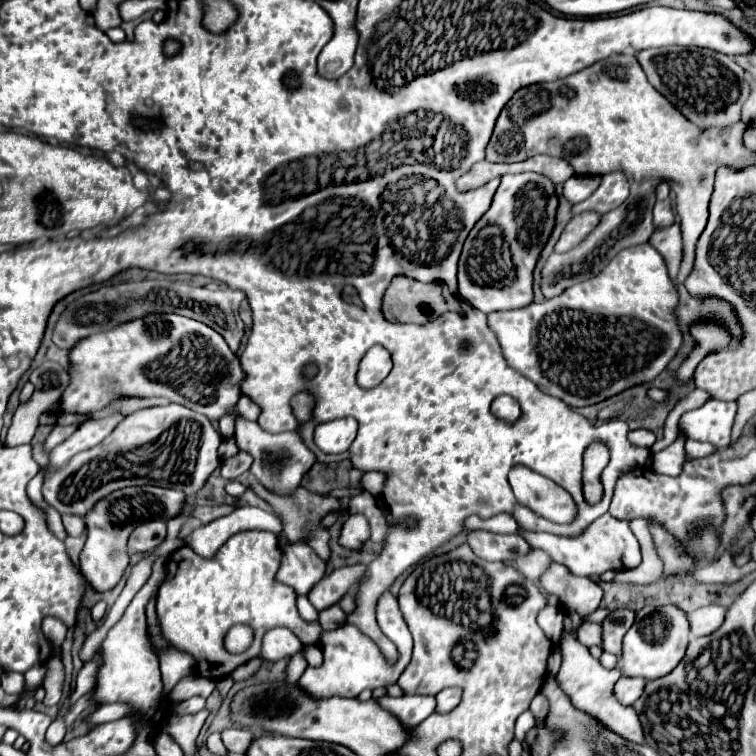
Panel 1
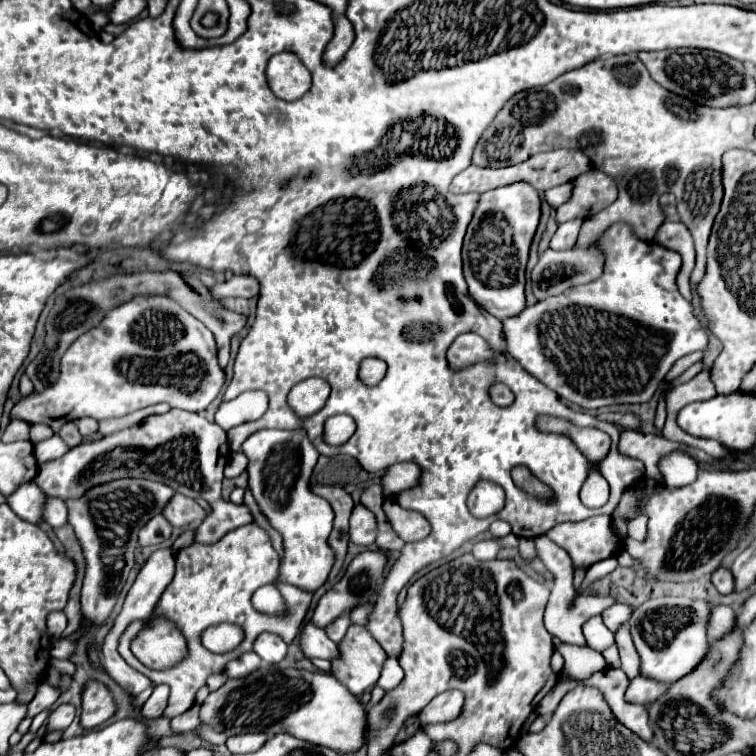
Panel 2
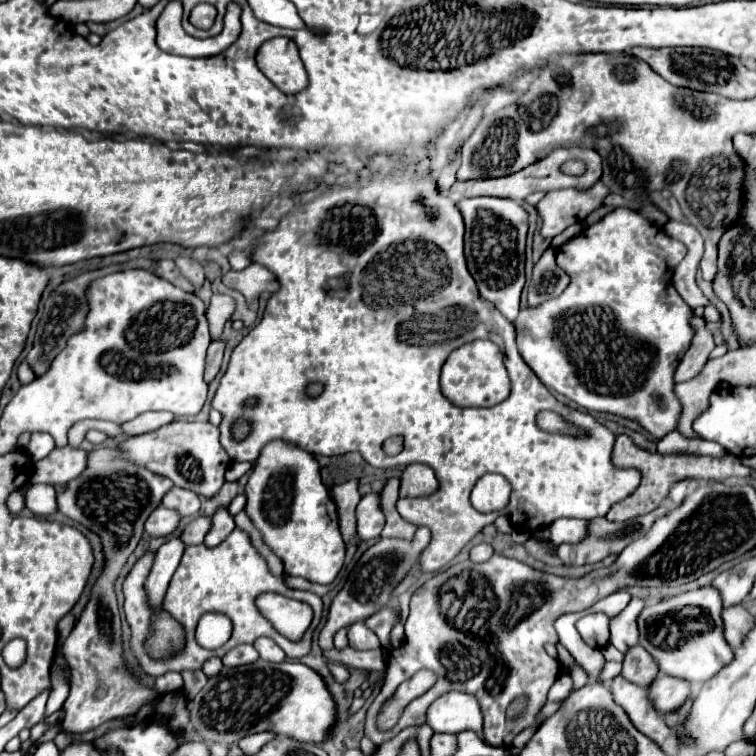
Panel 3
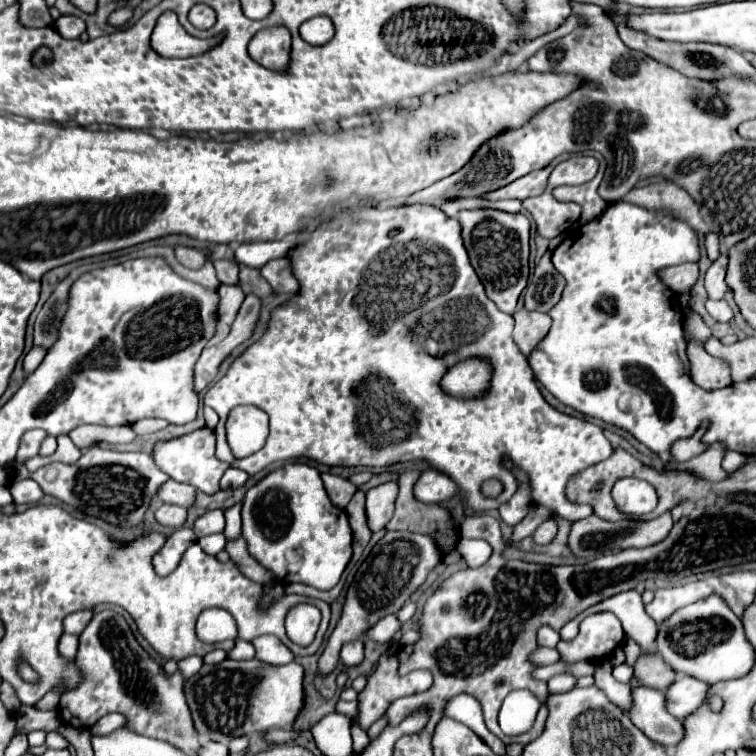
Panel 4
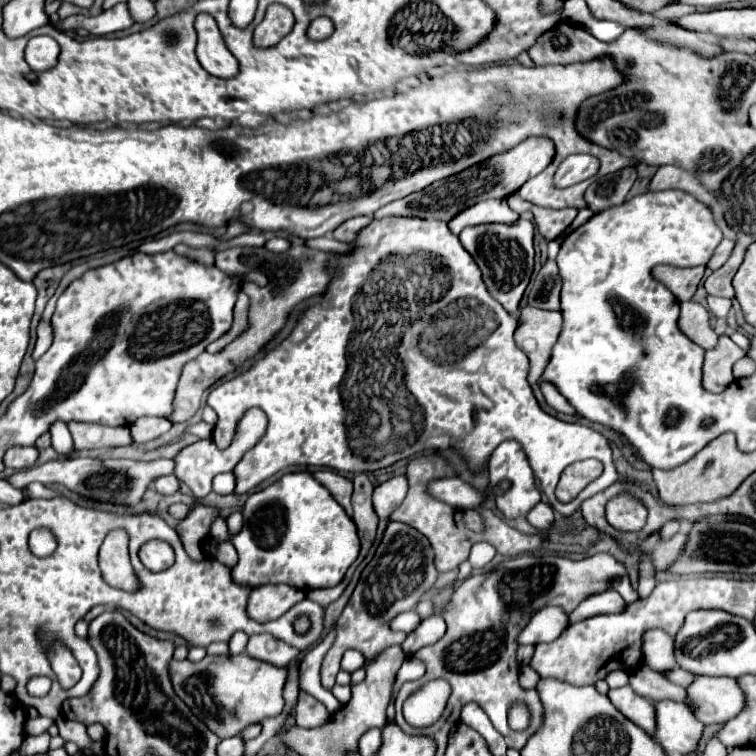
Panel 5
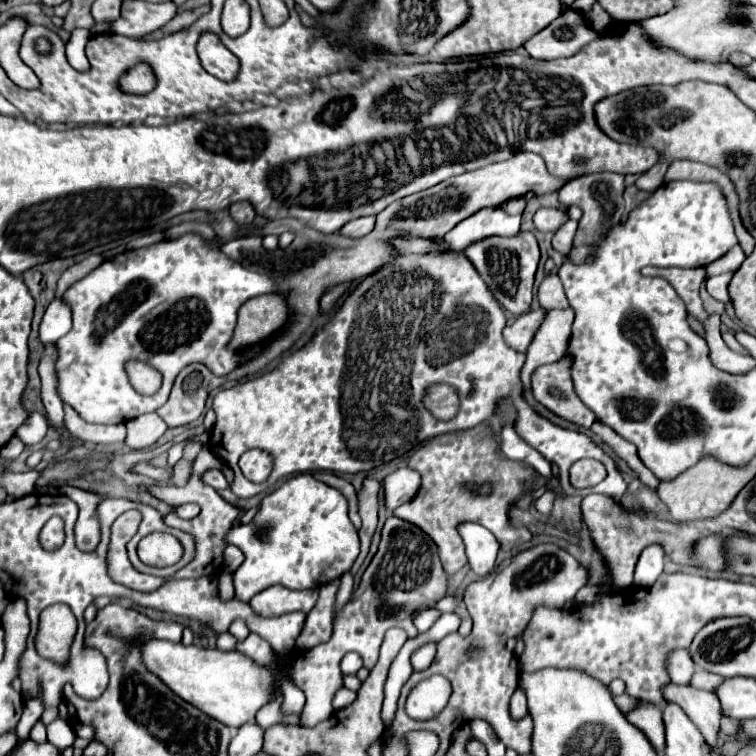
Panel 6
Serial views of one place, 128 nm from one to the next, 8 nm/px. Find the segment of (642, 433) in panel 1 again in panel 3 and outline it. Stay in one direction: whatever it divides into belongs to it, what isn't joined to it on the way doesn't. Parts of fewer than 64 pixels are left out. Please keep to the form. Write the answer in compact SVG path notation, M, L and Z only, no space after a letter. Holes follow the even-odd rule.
M620 434L616 438L612 460L618 468L638 468L642 472L642 482L634 490L632 496L628 496L626 500L622 500L622 502L618 502L610 508L610 512L606 516L610 522L624 522L624 520L630 520L634 516L642 516L644 512L652 512L660 504L660 500L668 494L670 486L674 482L682 480L682 478L702 478L702 480L722 482L724 478L730 478L730 476L744 478L744 476L752 474L752 470L742 466L740 460L732 454L726 454L722 458L704 456L704 454L660 454L660 452L650 452L650 450L644 450L644 448L636 446L632 442L632 438L626 436L626 434Z

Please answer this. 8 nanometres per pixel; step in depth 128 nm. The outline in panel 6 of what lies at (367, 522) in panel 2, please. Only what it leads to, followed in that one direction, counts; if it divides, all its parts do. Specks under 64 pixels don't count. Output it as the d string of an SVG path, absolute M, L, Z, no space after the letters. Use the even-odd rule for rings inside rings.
M400 468L388 474L382 482L384 486L384 506L386 510L396 510L400 504L414 498L420 488L420 474L410 468Z

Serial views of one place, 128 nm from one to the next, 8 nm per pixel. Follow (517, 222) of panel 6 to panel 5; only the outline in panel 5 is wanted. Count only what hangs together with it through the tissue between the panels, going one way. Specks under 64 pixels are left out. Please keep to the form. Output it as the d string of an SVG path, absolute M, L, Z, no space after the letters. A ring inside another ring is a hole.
M484 200L480 204L474 204L472 208L466 208L464 212L458 212L448 226L454 234L460 234L464 226L470 224L484 224L484 222L502 222L512 224L519 219L519 215L508 206L506 200Z

